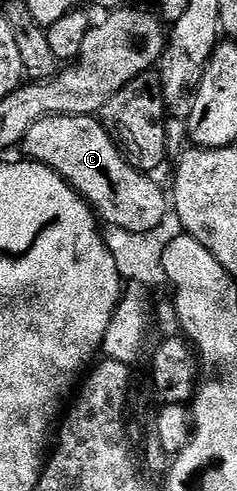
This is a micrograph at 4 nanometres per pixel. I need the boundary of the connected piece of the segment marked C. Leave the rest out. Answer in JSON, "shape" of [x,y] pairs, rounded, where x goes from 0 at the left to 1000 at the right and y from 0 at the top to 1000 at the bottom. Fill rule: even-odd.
{"shape":[[[211,234],[105,271],[89,293],[118,326],[224,344],[333,391],[451,462],[629,475],[713,432],[713,397],[650,373],[633,354],[582,348],[502,310],[430,248],[392,234]]]}

